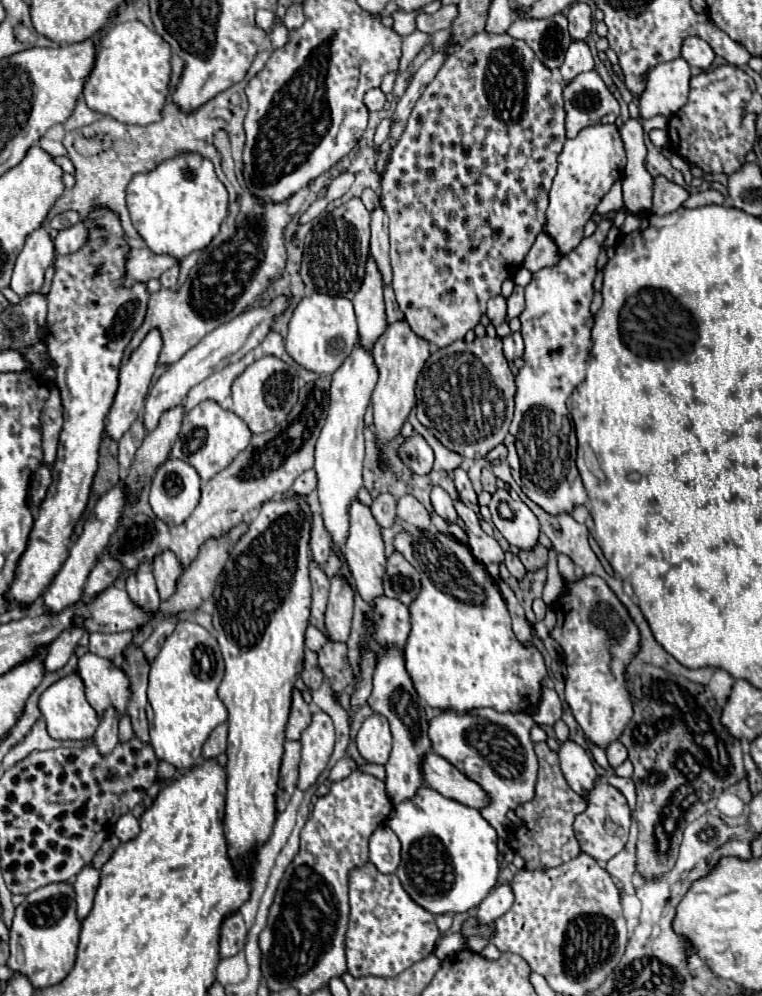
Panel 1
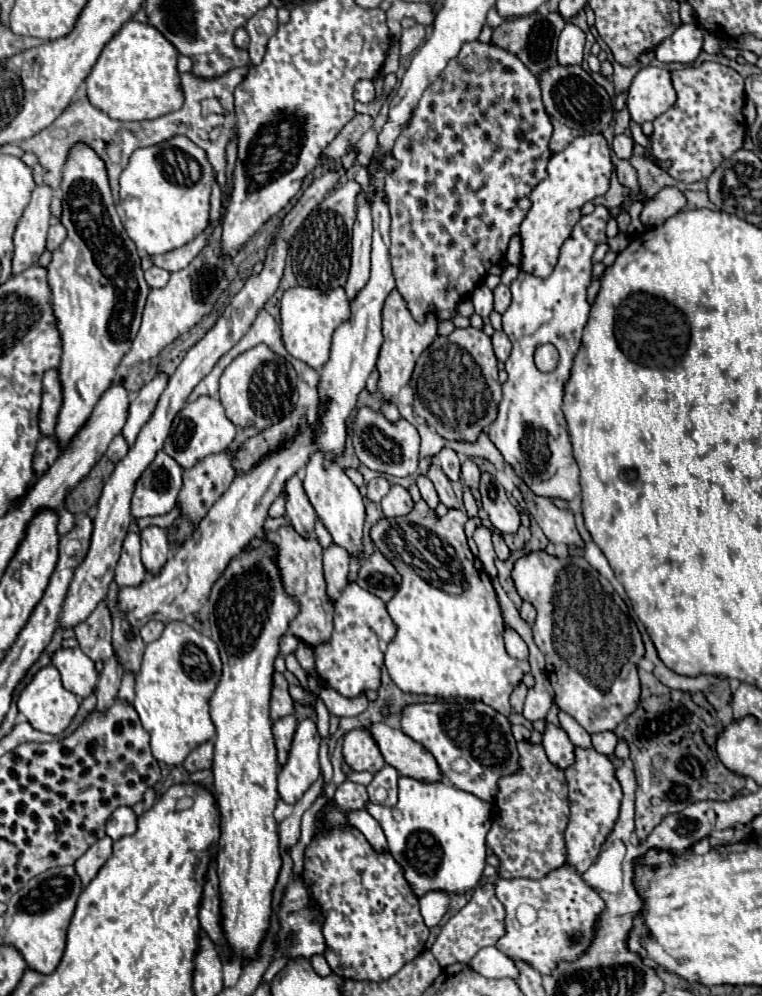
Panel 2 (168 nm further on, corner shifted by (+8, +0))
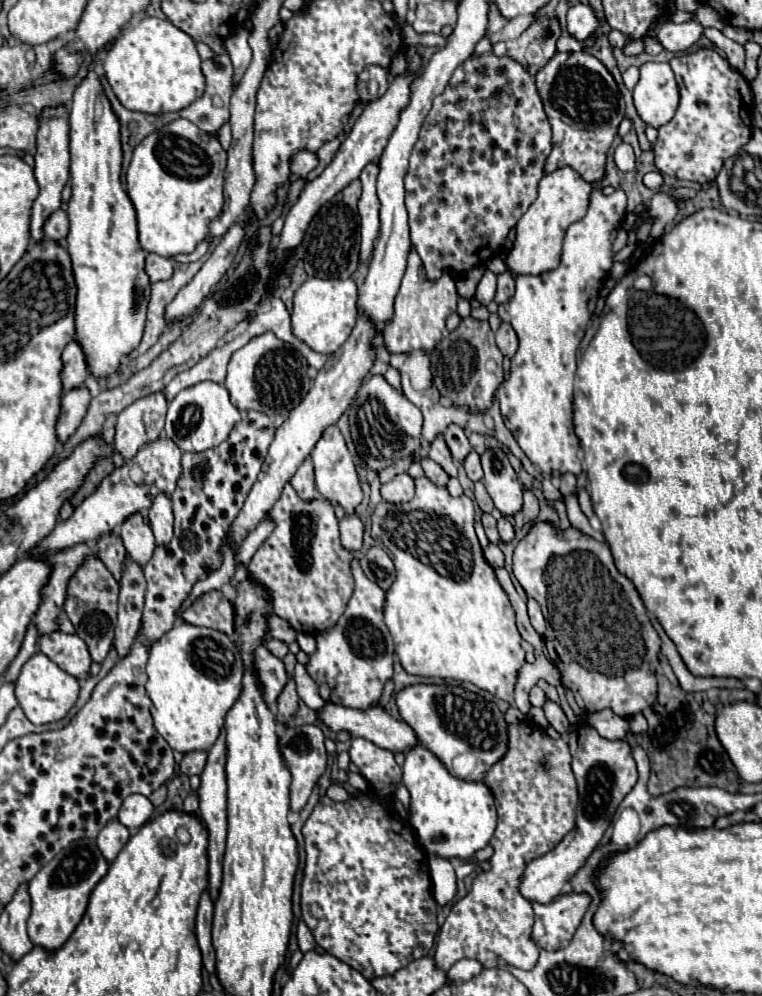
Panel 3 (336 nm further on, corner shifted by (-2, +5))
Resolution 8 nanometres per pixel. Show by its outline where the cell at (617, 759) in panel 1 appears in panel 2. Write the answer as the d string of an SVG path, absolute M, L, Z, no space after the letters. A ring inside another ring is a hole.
M601 731L601 733L591 735L591 743L593 743L595 751L599 751L603 755L613 755L615 745L617 745L617 737L613 731Z

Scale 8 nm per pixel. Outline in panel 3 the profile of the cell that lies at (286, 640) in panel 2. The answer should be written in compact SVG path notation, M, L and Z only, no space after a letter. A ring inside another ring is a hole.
M275 614L269 616L269 634L271 634L273 638L285 642L285 644L295 642L295 630L291 628L291 624L289 624L287 620L275 616Z

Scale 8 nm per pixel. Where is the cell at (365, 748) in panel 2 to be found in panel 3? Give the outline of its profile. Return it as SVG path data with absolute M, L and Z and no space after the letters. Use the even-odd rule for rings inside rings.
M353 738L349 756L351 762L359 766L361 776L371 784L373 792L371 796L351 796L347 802L323 798L313 808L303 826L307 862L301 888L301 910L305 924L327 954L349 964L367 980L373 980L377 976L395 974L409 962L429 954L439 930L437 904L433 900L429 862L417 848L411 824L407 820L401 822L385 806L389 796L395 792L395 784L401 782L401 768L393 754L365 738Z

